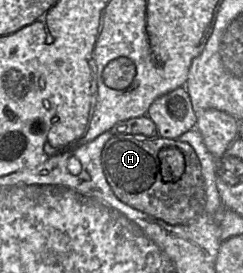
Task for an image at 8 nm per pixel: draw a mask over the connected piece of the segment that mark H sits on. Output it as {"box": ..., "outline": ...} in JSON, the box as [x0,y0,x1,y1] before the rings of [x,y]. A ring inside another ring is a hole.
{"box":[101,135,206,225],"outline":[[[112,135],[102,149],[101,164],[105,178],[115,196],[136,210],[170,225],[189,224],[205,213],[206,193],[201,164],[193,147],[186,142],[160,136]],[[169,147],[180,150],[185,160],[184,173],[177,181],[173,182],[165,182],[160,171],[160,151]]]}

